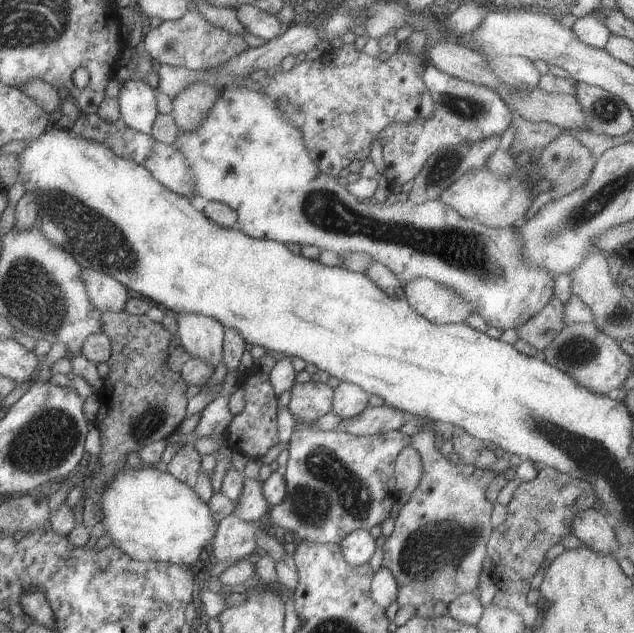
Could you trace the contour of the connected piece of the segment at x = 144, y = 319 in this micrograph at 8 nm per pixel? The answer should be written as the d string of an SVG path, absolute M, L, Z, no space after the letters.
M105 311L102 314L104 322L104 332L110 336L113 356L108 360L110 371L107 374L106 383L101 394L101 400L104 402L99 412L97 428L101 434L101 453L99 459L101 468L91 479L86 502L83 510L83 523L89 530L93 530L95 524L101 523L104 517L100 507L100 500L104 493L106 484L119 475L119 472L125 470L127 465L127 454L137 454L142 448L151 443L168 439L179 431L182 422L186 420L187 409L190 398L187 398L186 383L181 373L173 371L169 366L170 351L172 349L173 334L167 330L167 327L155 321L147 314L134 315L129 311Z

